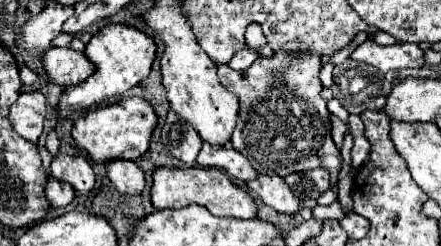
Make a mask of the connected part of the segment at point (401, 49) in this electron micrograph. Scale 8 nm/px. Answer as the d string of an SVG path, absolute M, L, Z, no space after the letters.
M372 40L362 42L354 54L352 60L366 62L380 72L388 72L392 68L422 68L424 66L424 52L418 44L394 44L394 46L378 46Z

